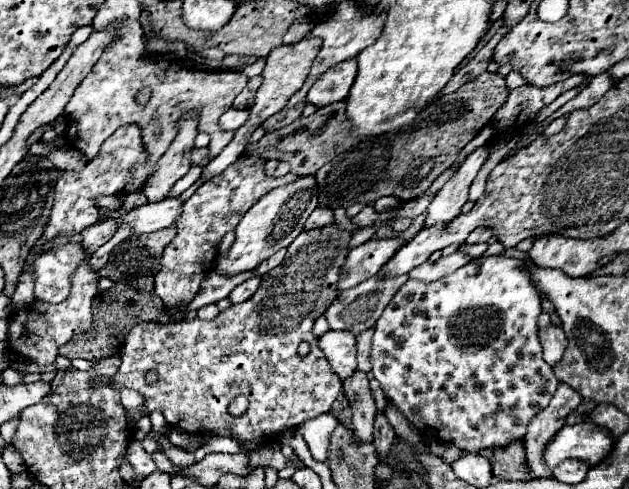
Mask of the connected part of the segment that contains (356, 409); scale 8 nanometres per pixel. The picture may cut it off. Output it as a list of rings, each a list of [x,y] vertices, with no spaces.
[[[355,372],[343,382],[343,396],[351,408],[353,434],[361,442],[373,440],[373,420],[375,420],[375,402],[369,390],[369,380],[363,372]]]

